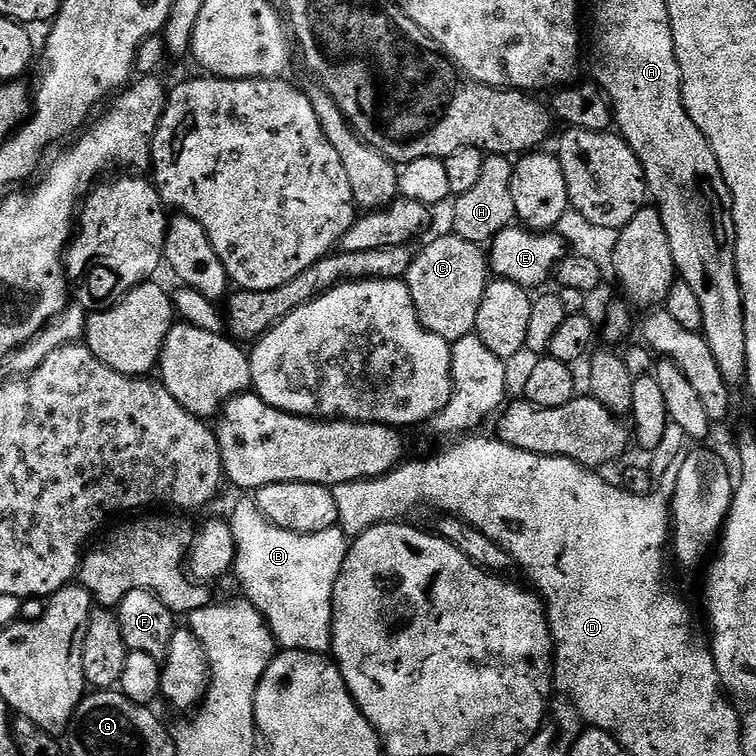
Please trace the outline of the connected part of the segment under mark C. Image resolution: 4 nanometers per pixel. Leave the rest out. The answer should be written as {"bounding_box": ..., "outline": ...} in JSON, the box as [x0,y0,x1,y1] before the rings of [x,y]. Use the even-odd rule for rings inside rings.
{"bounding_box":[406,234,490,342],"outline":[[[447,234],[432,240],[421,252],[412,257],[412,265],[406,277],[410,290],[410,298],[414,298],[414,310],[426,330],[430,334],[438,334],[438,338],[455,342],[473,335],[478,322],[478,306],[482,306],[482,294],[486,294],[486,286],[490,283],[490,260],[485,249],[474,242],[466,242],[460,236]]]}

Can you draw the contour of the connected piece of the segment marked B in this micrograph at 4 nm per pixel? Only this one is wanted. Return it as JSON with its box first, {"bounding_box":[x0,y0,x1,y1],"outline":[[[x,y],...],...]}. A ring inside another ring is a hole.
{"bounding_box":[228,499,350,653],"outline":[[[240,499],[232,514],[228,516],[231,532],[236,544],[236,558],[233,564],[233,577],[240,581],[245,599],[264,616],[271,626],[271,632],[277,645],[285,651],[329,653],[332,647],[332,616],[334,584],[341,573],[342,564],[348,553],[350,538],[340,527],[318,531],[314,535],[298,534],[294,531],[282,530],[258,508],[255,499]]]}

